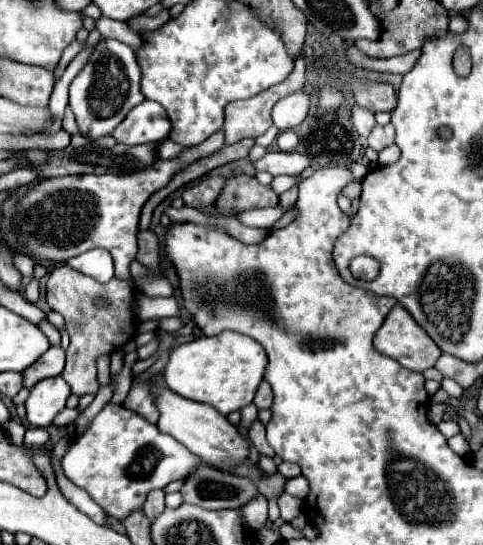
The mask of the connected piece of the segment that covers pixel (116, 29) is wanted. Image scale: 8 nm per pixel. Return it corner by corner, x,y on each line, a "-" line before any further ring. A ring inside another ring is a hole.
100,17
96,21
96,29
108,37
108,39
118,39
118,41
124,41
126,45
130,45
134,51
140,47
140,35
136,31
132,31
128,27
128,23
122,23
122,21
114,21
114,19
108,19
108,17

